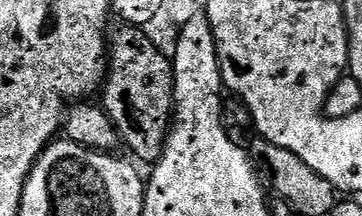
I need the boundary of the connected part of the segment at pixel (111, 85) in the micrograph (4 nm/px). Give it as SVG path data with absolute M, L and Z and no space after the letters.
M127 25L117 28L110 35L111 70L102 84L102 106L112 119L122 143L133 151L131 154L141 164L152 165L164 155L170 124L174 119L176 77L172 70L172 59L164 56L148 40L147 30Z

